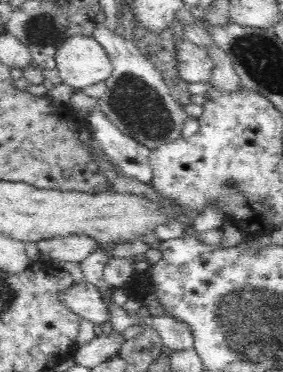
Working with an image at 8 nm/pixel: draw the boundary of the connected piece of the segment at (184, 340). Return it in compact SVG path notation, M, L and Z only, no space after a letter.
M154 316L141 318L144 324L154 325L161 334L164 345L172 353L186 353L193 350L193 336L189 328L177 320L166 318L165 316Z

